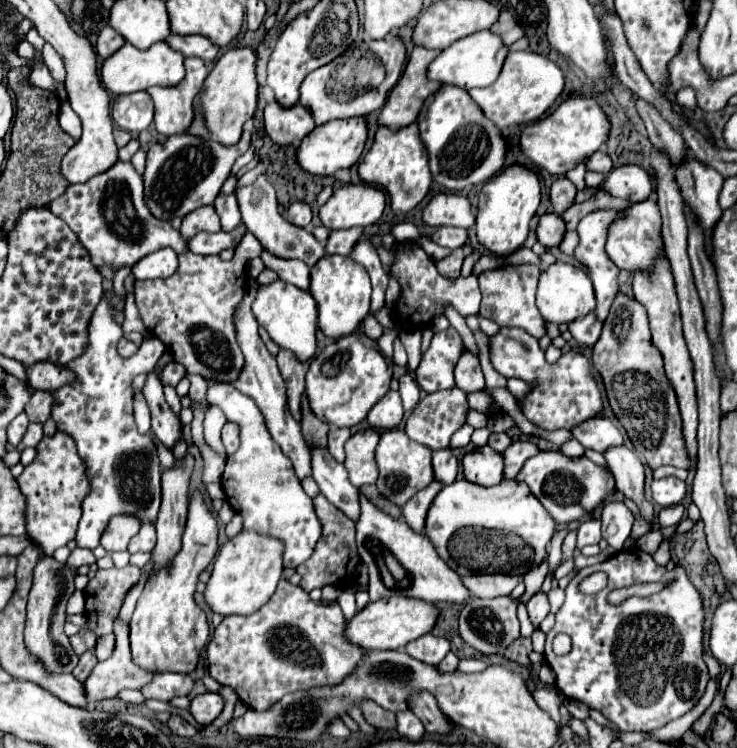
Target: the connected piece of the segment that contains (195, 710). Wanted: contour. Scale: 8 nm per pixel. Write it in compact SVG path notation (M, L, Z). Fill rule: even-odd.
M204 692L198 694L192 704L190 704L190 712L196 718L196 722L200 724L212 724L224 710L224 698L218 692Z

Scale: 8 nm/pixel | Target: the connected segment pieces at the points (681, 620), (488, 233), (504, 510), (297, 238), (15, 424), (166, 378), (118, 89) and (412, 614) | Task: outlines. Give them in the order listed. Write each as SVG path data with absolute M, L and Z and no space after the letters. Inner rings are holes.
M634 546L628 550L616 552L612 558L600 564L582 568L570 580L566 588L566 600L562 608L556 612L556 626L546 634L544 658L556 674L556 688L566 698L574 698L578 702L584 702L588 708L600 710L610 722L614 722L624 732L650 732L664 726L666 722L674 718L684 716L704 696L710 676L702 658L702 636L704 636L702 596L694 588L694 584L688 580L686 570L682 566L676 566L674 570L668 570L666 566L658 566L650 554ZM598 570L606 572L608 586L594 596L580 594L578 584L582 582L582 578ZM636 582L666 582L666 586L648 598L632 596L620 606L608 604L608 594L614 588L632 586ZM558 632L564 632L572 638L572 650L566 656L556 656L552 652L552 638Z
M510 166L498 176L490 178L478 200L476 214L476 236L480 246L484 246L496 258L508 258L520 246L524 246L530 230L530 220L540 204L540 182L538 176L524 166Z
M456 480L434 498L426 534L440 558L460 576L472 574L510 574L522 578L548 558L548 544L558 532L556 520L546 512L524 482L502 480L496 486L480 486Z
M264 174L254 184L246 186L238 192L238 204L240 204L240 212L242 212L242 220L244 220L246 228L260 240L262 246L268 246L268 250L272 250L272 254L276 254L280 258L298 258L298 260L306 262L308 266L314 266L324 256L322 244L308 230L292 226L278 212L276 192Z
M22 412L22 414L18 414L12 422L10 422L10 426L8 426L8 442L12 444L12 446L18 446L18 442L22 440L22 436L24 436L24 432L26 432L26 426L28 426L28 416Z
M170 362L164 366L164 370L156 370L156 376L160 378L162 384L168 384L168 386L176 386L186 374L186 368L178 362Z
M156 42L150 46L150 50L136 50L134 46L124 44L102 64L100 78L102 84L114 94L132 94L152 86L176 86L184 78L184 54L170 48L166 42Z
M384 598L378 602L366 604L362 610L354 614L354 618L346 620L344 638L358 648L364 650L398 650L404 648L408 642L424 636L432 630L438 618L438 608L414 598Z

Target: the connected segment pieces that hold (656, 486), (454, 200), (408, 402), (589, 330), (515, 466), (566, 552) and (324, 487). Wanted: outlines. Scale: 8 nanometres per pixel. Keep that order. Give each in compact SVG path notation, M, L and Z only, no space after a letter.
M668 476L668 478L652 482L652 498L662 508L682 504L686 494L688 494L686 484L682 480L678 480L676 476Z
M440 192L430 198L422 212L422 220L432 228L460 226L468 228L474 224L472 206L464 196L452 192Z
M404 374L404 376L400 378L400 388L398 388L398 392L400 392L400 396L402 396L402 406L404 406L406 412L410 412L410 410L418 404L418 400L420 400L420 388L416 386L414 378L410 378L408 374Z
M594 312L586 314L576 322L570 322L570 334L578 344L584 344L584 346L594 346L600 336L600 330L602 330L602 324L596 320Z
M518 440L510 444L504 452L504 478L516 478L528 458L538 452L538 446L530 440Z
M570 530L566 534L566 538L564 538L564 544L562 544L562 562L572 558L574 548L576 548L576 530Z
M312 450L312 470L312 478L320 486L320 492L352 522L356 522L360 515L358 488L350 484L344 464L338 464L328 450Z

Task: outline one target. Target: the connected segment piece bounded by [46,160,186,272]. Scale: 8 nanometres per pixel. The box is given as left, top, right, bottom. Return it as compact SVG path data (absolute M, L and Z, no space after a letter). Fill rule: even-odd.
M116 162L112 170L98 174L86 184L72 184L68 190L46 206L52 214L62 218L78 236L80 244L88 250L96 268L110 266L114 272L124 266L134 266L140 258L160 248L174 248L184 252L184 238L178 230L160 218L154 218L144 202L142 176L130 162Z

